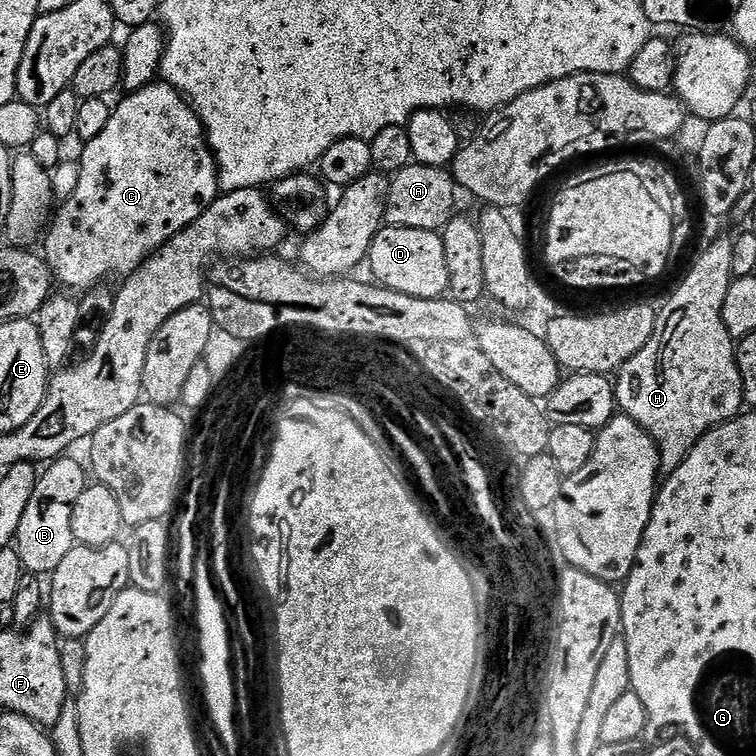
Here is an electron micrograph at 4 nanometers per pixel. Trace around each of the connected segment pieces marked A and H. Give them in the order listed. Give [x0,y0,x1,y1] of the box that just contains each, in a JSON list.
[[384,162,458,232],[615,240,744,473]]

